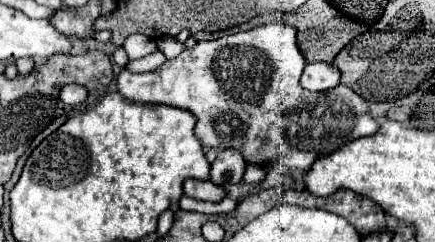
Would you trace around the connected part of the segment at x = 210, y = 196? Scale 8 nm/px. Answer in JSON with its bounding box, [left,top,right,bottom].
[183,178,227,202]

